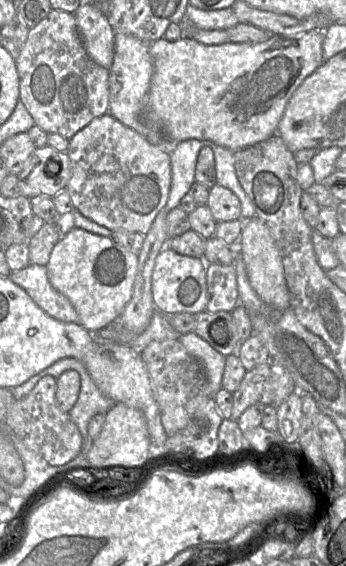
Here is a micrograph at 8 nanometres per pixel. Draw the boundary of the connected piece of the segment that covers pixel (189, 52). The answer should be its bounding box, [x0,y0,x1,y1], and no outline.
[145,30,324,152]

